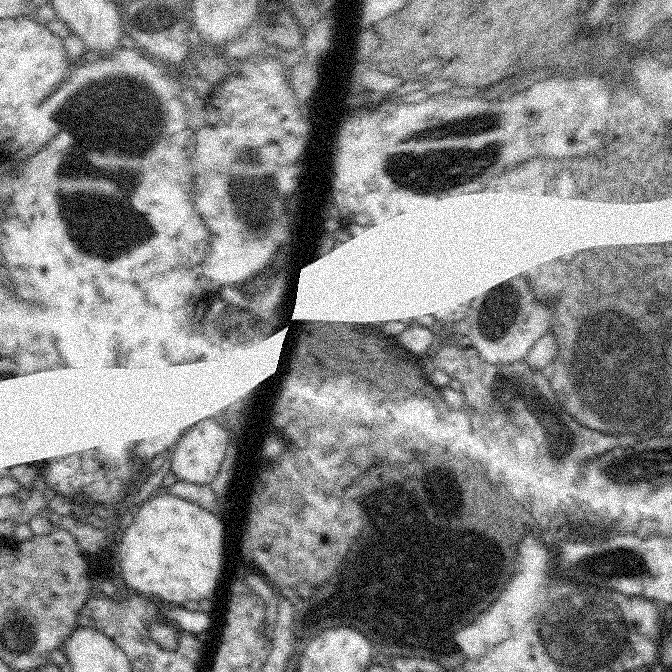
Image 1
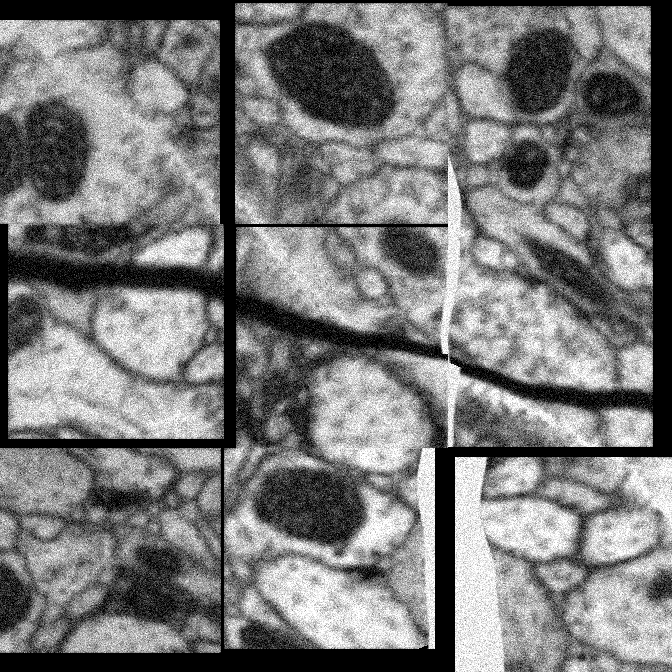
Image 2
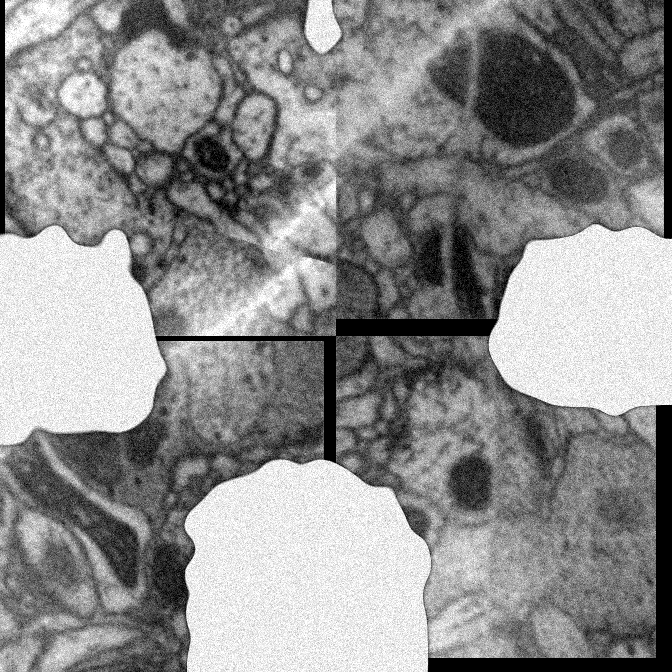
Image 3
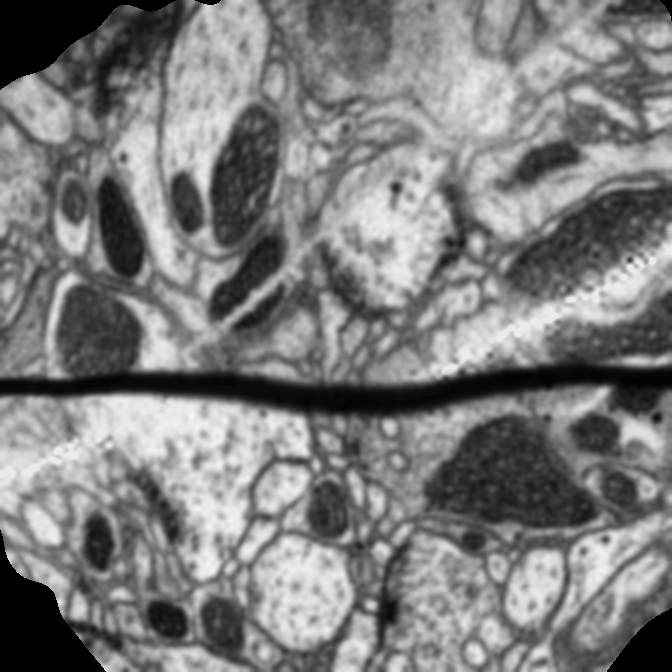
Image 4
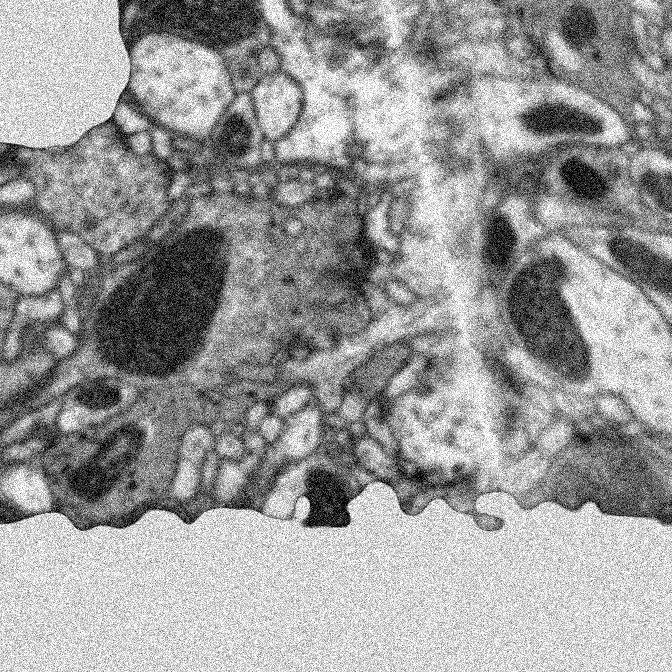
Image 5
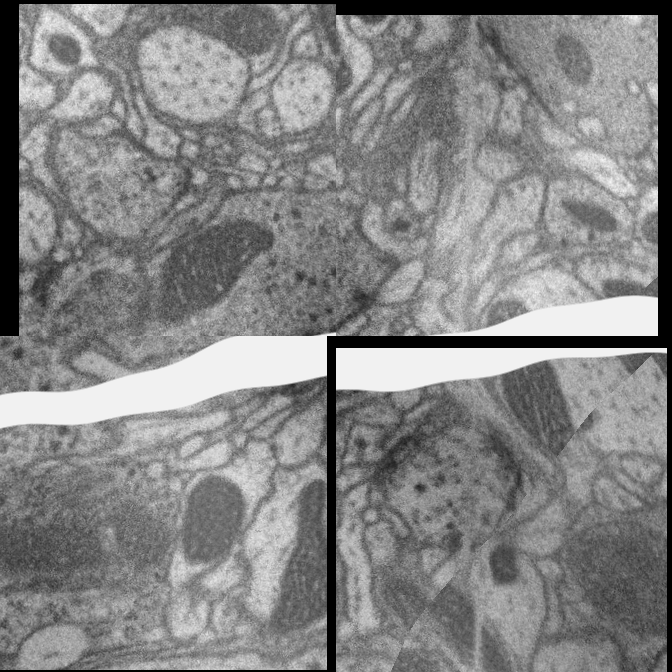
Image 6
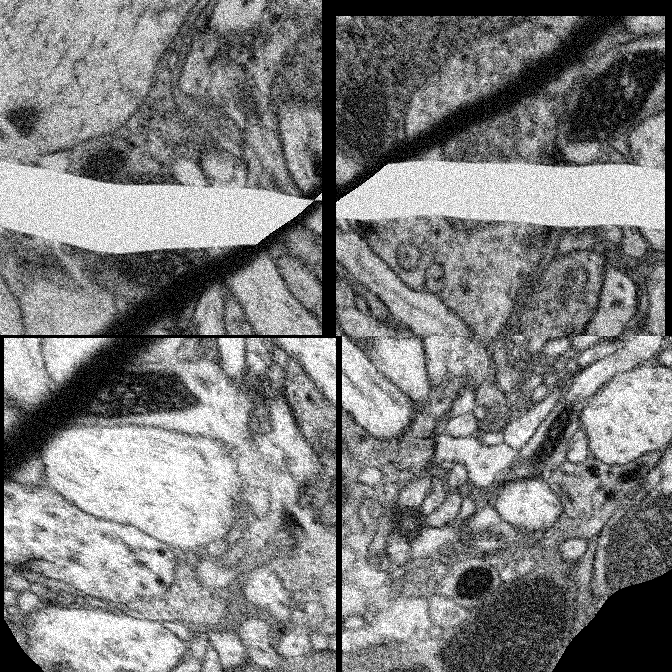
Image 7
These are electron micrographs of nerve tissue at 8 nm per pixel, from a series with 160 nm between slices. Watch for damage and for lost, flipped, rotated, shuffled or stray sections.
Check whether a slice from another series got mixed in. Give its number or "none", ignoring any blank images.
2

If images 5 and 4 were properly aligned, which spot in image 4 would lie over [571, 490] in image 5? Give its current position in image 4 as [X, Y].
[362, 64]

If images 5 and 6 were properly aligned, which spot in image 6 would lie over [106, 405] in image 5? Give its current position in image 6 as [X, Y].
[92, 435]

